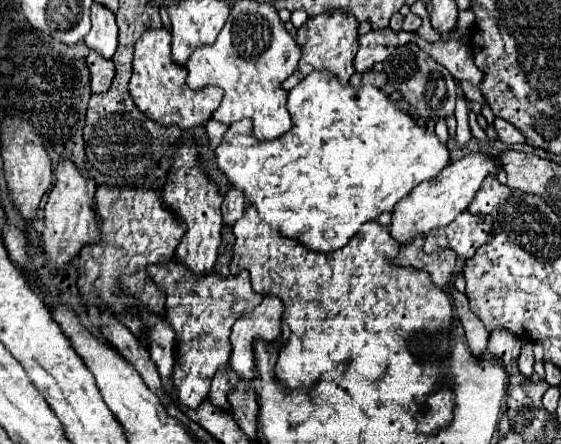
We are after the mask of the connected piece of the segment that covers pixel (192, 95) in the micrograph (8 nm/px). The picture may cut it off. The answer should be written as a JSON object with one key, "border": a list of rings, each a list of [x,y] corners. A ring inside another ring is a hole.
{"border":[[[148,29],[134,45],[134,71],[130,79],[130,95],[138,109],[158,121],[160,125],[178,125],[182,131],[206,123],[222,99],[222,89],[216,85],[202,87],[202,89],[190,89],[186,85],[186,69],[182,65],[174,65],[170,55],[170,31],[160,29]]]}

